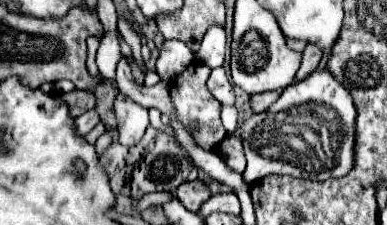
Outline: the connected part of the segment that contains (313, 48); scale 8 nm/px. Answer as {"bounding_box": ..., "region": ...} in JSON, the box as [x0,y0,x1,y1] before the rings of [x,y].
{"bounding_box":[296,45,322,79],"region":[[[306,45],[302,53],[302,67],[296,73],[296,79],[306,79],[310,73],[314,73],[320,65],[322,59],[322,49],[318,45]]]}

